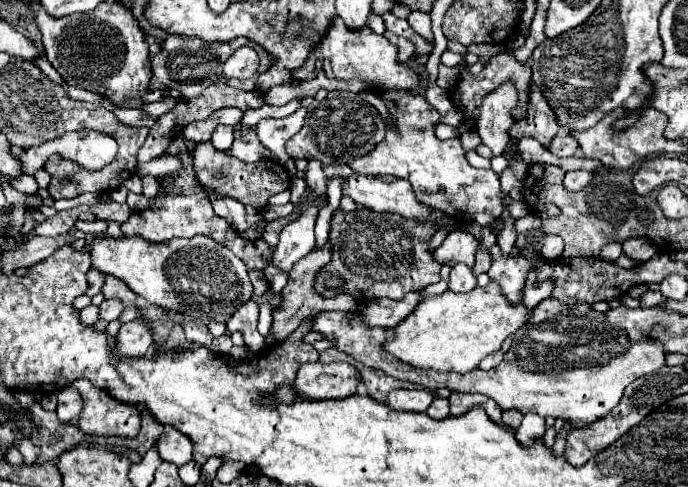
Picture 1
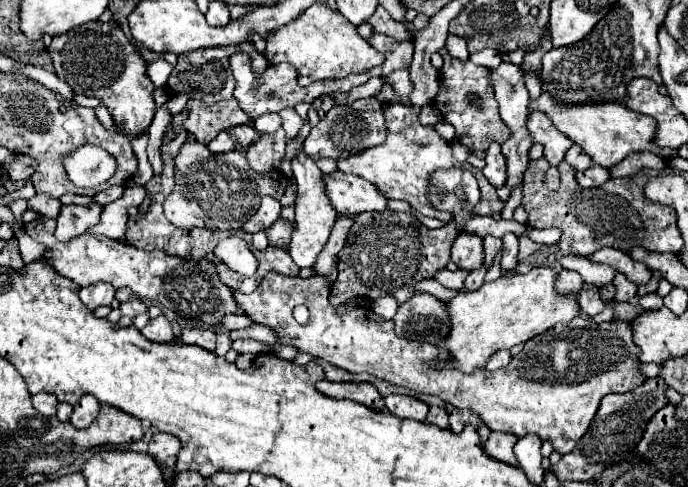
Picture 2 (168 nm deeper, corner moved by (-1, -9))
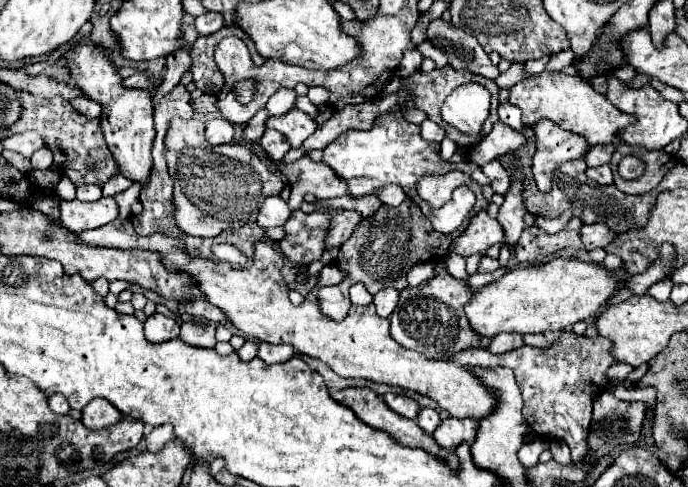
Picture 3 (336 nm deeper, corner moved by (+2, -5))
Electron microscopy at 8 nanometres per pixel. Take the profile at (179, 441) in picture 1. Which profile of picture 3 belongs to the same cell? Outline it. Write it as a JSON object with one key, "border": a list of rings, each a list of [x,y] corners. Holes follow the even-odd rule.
{"border":[[[161,425],[161,427],[153,427],[151,433],[145,437],[147,441],[147,451],[151,453],[157,453],[163,449],[163,445],[167,441],[173,441],[175,439],[175,433],[173,433],[173,427],[169,425]]]}

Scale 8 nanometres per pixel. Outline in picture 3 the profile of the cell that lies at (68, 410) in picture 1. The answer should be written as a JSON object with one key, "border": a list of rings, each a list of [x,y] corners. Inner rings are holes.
{"border":[[[91,399],[81,413],[81,423],[89,429],[109,427],[121,419],[121,411],[117,411],[111,403],[105,403],[105,399]]]}

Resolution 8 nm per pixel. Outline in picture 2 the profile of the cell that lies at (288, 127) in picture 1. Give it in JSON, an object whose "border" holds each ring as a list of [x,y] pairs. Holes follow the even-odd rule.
{"border":[[[282,109],[280,115],[282,115],[282,127],[284,127],[288,139],[294,139],[304,125],[302,117],[296,113],[296,109]]]}

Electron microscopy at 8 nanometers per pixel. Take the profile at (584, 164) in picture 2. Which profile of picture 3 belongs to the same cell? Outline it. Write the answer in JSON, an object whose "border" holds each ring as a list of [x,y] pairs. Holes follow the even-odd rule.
{"border":[[[603,145],[603,147],[589,147],[589,151],[585,153],[585,163],[587,167],[599,167],[603,163],[609,163],[611,153],[615,151],[615,145]]]}

